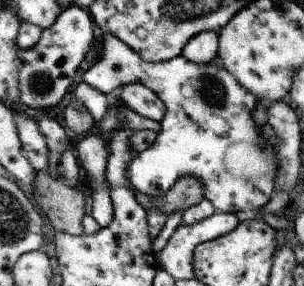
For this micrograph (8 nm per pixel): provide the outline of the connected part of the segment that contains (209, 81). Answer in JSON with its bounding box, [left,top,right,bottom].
[84,33,277,214]

